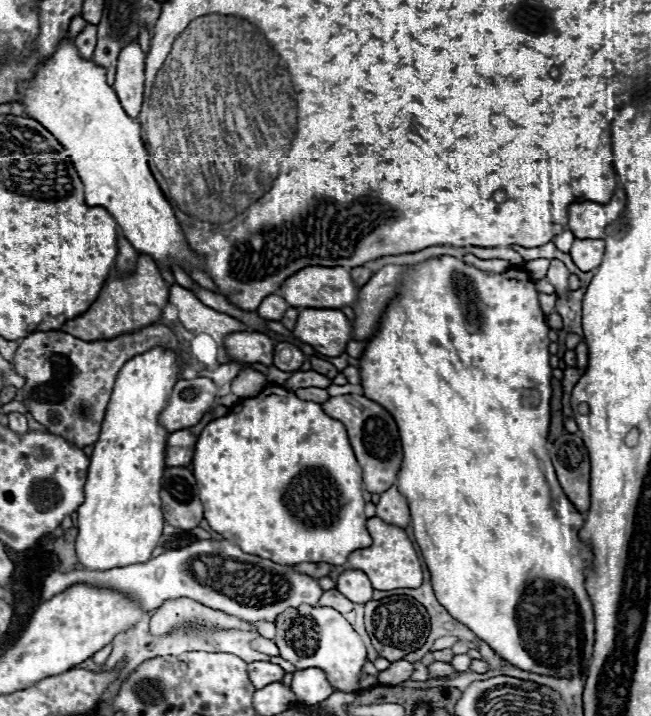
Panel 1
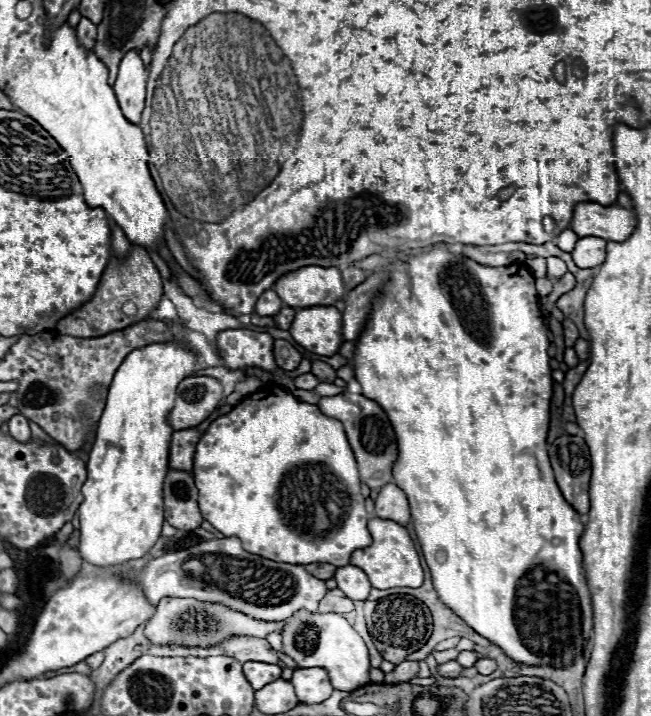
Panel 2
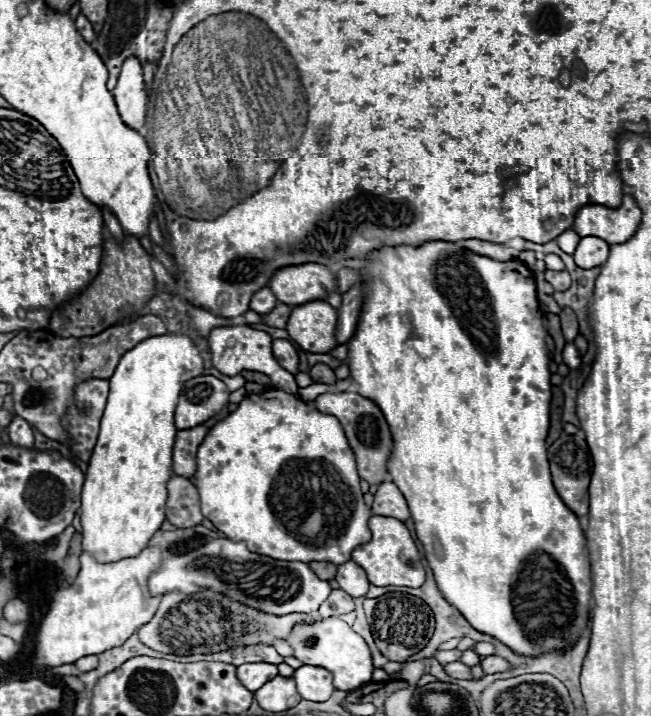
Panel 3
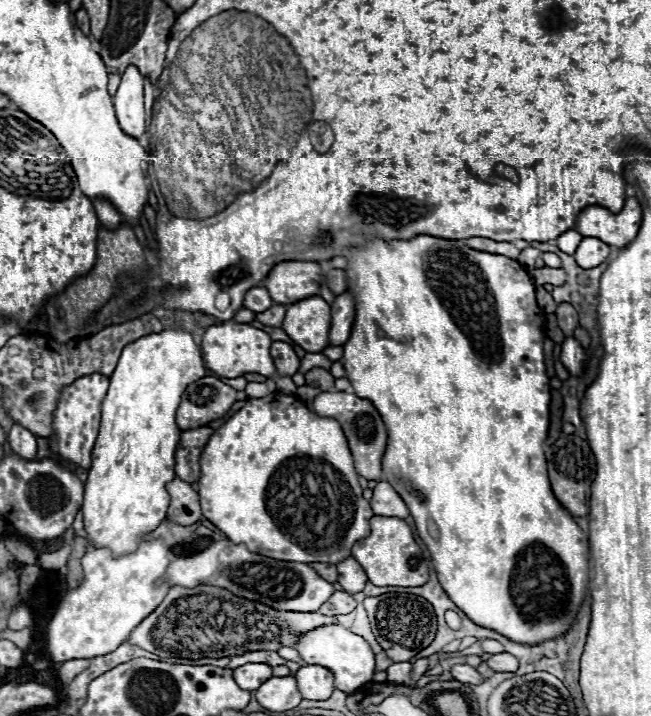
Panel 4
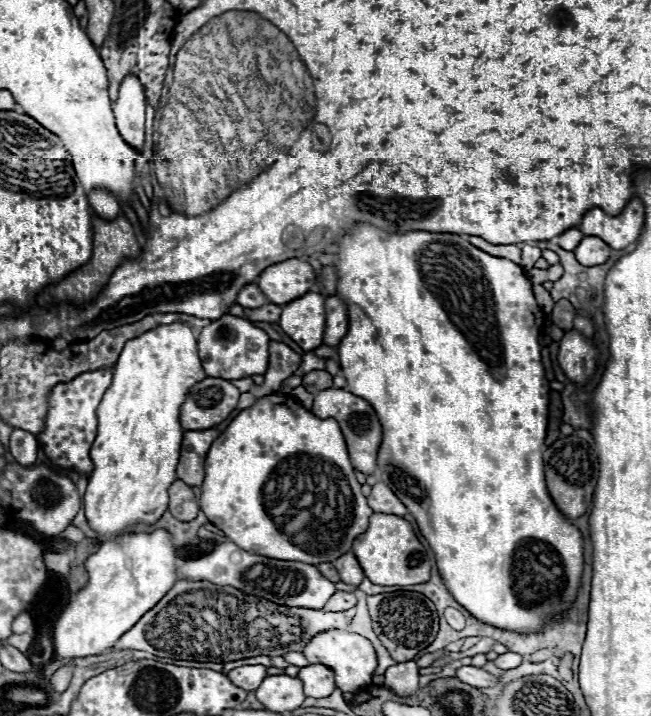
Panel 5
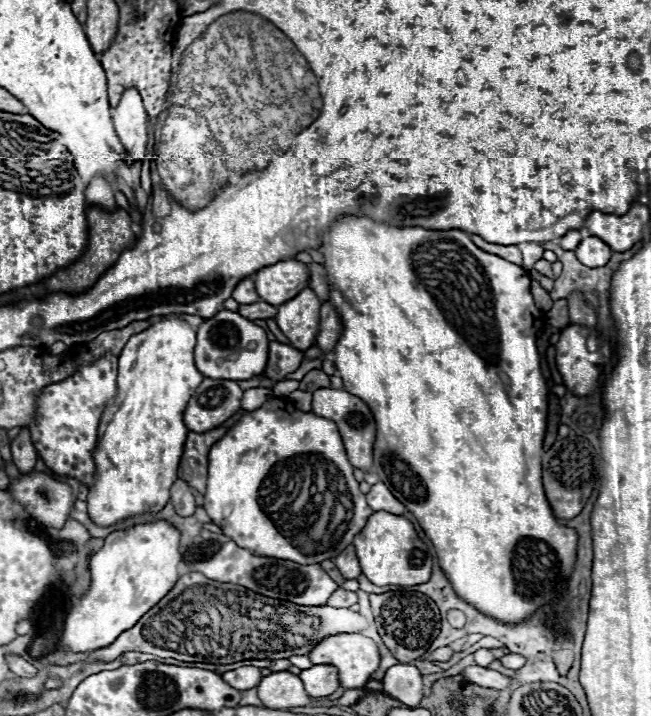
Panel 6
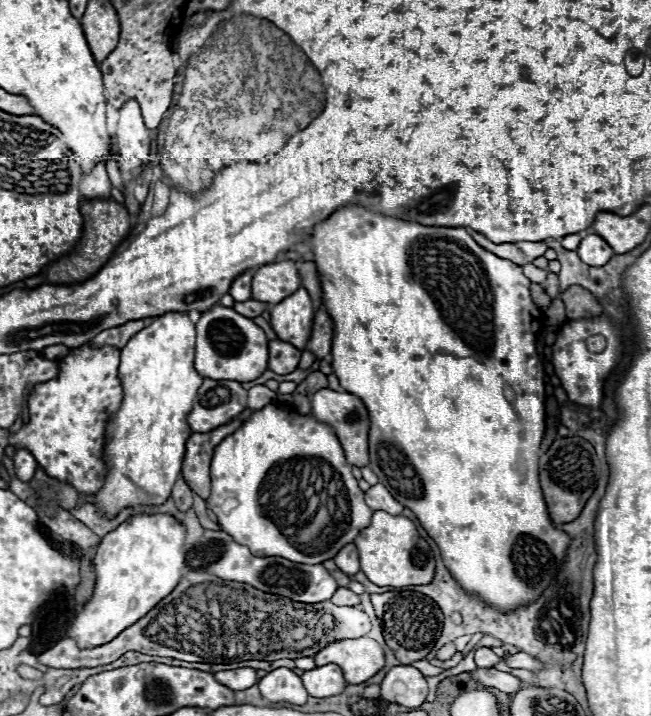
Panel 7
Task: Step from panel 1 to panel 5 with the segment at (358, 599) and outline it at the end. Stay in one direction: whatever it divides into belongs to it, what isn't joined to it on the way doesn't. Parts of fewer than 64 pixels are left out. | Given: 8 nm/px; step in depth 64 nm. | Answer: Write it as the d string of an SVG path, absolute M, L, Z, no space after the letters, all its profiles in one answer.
M352 550L346 552L346 554L342 554L340 558L336 558L334 566L340 572L342 582L346 582L346 584L358 586L362 582L362 578L364 578L364 572L360 570L360 564L356 562L356 556L352 554Z

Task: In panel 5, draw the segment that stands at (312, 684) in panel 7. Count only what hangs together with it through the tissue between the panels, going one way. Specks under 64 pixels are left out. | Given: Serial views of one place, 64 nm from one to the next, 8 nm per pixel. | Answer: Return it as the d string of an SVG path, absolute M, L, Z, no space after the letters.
M310 664L300 668L298 678L304 684L304 694L310 698L326 698L336 690L334 672L322 664Z

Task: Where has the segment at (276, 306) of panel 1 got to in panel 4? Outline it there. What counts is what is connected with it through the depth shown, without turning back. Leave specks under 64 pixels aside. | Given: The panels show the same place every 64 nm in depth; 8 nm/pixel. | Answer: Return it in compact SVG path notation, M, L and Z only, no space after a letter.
M262 286L250 288L244 296L244 308L252 310L252 312L260 312L266 310L268 306L272 306L272 298L268 296L268 292Z

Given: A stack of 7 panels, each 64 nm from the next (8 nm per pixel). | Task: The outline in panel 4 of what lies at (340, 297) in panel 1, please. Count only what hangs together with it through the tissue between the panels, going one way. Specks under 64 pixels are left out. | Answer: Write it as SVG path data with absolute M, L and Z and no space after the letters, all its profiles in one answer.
M280 262L260 282L276 304L294 304L308 296L316 296L324 272L316 262Z

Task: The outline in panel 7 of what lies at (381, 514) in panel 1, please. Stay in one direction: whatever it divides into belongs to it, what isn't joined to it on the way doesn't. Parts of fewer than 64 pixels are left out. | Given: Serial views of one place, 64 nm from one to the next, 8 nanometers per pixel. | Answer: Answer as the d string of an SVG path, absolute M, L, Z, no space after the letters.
M382 484L370 486L370 490L364 494L364 500L372 510L384 510L388 514L402 514L404 510L404 506Z

